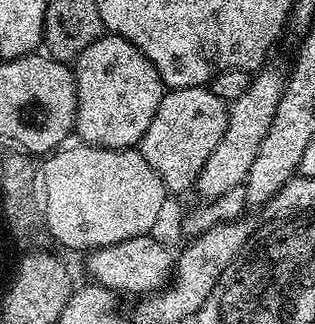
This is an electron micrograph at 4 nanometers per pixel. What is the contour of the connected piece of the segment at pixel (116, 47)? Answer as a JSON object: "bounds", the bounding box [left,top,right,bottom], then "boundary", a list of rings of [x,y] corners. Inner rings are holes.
{"bounds":[74,33,166,149],"boundary":[[[105,33],[94,45],[82,49],[80,56],[74,60],[76,77],[76,125],[74,135],[81,144],[90,147],[109,147],[122,149],[135,148],[140,138],[150,129],[150,121],[154,121],[154,113],[158,113],[158,105],[166,90],[158,69],[133,43],[126,41],[121,35]]]}

